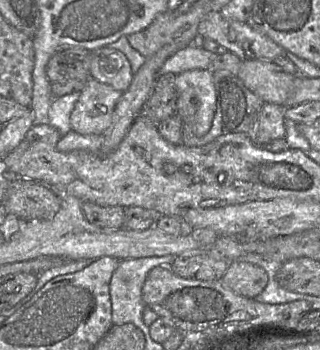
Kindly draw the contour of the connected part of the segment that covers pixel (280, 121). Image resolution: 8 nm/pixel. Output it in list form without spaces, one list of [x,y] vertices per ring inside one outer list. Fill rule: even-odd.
[[[263,103],[257,130],[257,146],[263,147],[271,141],[282,139],[286,133],[283,105]]]

